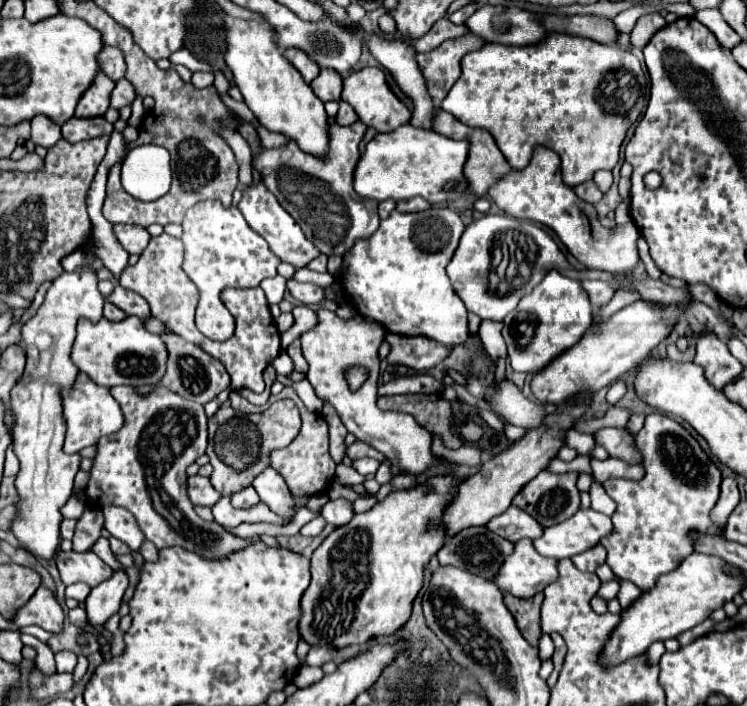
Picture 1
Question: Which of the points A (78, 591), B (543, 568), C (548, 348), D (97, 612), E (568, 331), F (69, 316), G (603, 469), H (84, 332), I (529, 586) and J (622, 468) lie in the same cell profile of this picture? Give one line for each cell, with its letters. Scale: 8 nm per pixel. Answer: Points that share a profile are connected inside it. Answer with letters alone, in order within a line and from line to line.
A
B I
C E
D
F
G J
H

